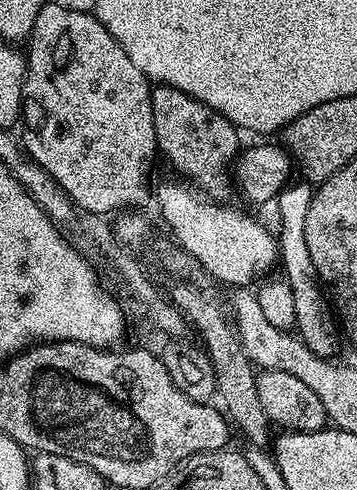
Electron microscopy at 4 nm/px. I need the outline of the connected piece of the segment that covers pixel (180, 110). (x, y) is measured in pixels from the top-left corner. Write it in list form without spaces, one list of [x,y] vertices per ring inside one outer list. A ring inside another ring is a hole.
[[[155,86],[150,92],[152,97],[152,125],[156,129],[158,150],[175,167],[177,174],[183,180],[189,181],[199,192],[205,193],[215,201],[229,200],[230,187],[232,191],[232,164],[240,154],[238,147],[239,128],[234,126],[228,117],[216,113],[208,105],[196,101],[196,97],[188,97],[188,93],[180,93],[175,87]]]

